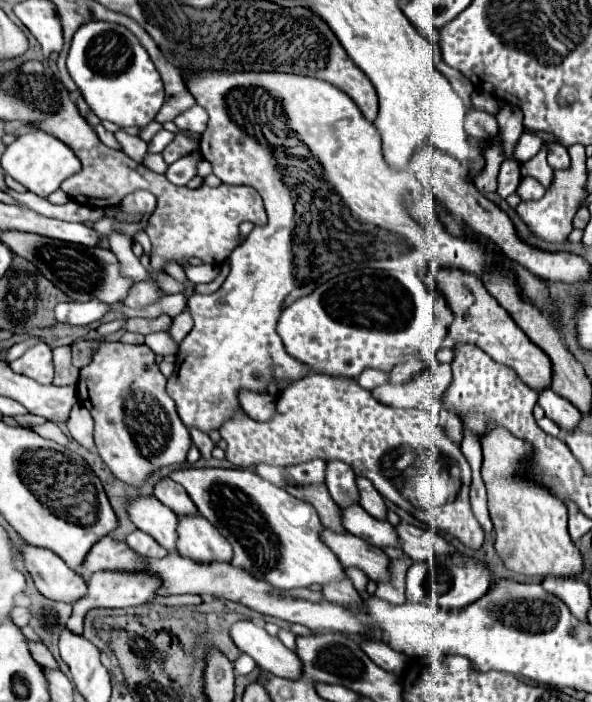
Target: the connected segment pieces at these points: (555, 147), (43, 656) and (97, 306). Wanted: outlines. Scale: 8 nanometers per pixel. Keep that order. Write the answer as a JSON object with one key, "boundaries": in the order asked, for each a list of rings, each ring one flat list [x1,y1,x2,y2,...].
{"boundaries":[[[558,143,549,144,547,161,553,169,564,169,570,165,568,151]],[[30,641,30,653,32,653,32,657,34,657,42,667,46,667,46,669,60,669,58,663,56,663,56,659,54,659,52,653,48,651,48,647,44,647,44,643,34,643,34,641]],[[62,301,54,307,56,321,70,323,70,325,88,325,92,321,98,321,106,311,108,311,108,305,98,301,86,301,86,303]]]}

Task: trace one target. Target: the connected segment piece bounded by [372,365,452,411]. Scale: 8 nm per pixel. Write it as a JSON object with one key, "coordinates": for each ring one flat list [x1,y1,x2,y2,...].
{"coordinates":[[450,365,428,367,414,379,402,385,386,383,372,391,374,399,392,407,424,407,432,411,442,411,440,397,452,379]]}

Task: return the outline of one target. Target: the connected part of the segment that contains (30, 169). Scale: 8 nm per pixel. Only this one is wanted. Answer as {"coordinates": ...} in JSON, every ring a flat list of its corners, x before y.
{"coordinates":[[34,129,26,135,20,135,12,145,8,145,8,149,2,155,2,167,6,175,22,183,28,191,46,197,52,191,56,191,64,179,76,175,82,163,80,159,76,159,74,151,64,141,56,139,54,135,48,135,44,129]]}

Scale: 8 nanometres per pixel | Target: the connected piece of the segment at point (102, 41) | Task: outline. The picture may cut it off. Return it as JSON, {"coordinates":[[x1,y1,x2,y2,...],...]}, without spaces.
{"coordinates":[[88,21,88,23,84,23,74,33,66,65,68,65,70,77,78,85,84,101,94,111,94,115,98,115,100,119,108,119,122,129,132,127,132,125,138,125,138,127,148,125,150,121,154,121,156,113,160,111,160,107,164,103,164,83,160,79,160,73,156,71,152,59,148,57,148,53,144,51,144,47,136,39,136,35,132,35,124,25,118,25,112,21]]}

